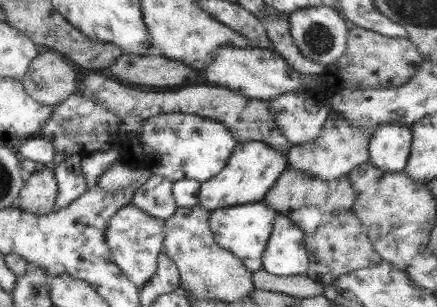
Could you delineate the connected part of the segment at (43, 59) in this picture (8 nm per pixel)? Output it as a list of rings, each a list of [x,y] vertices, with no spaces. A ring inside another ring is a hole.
[[[41,49],[41,52],[30,63],[28,72],[20,80],[26,94],[44,106],[58,106],[72,93],[77,92],[76,70],[70,61],[62,54],[50,49]]]

